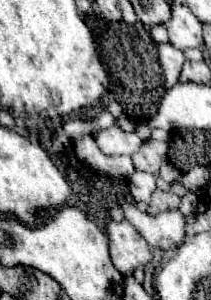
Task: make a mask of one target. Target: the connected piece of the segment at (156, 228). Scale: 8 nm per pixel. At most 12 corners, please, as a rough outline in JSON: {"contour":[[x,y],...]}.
{"contour":[[120,199],[125,218],[158,249],[184,243],[180,211],[156,217]]}

